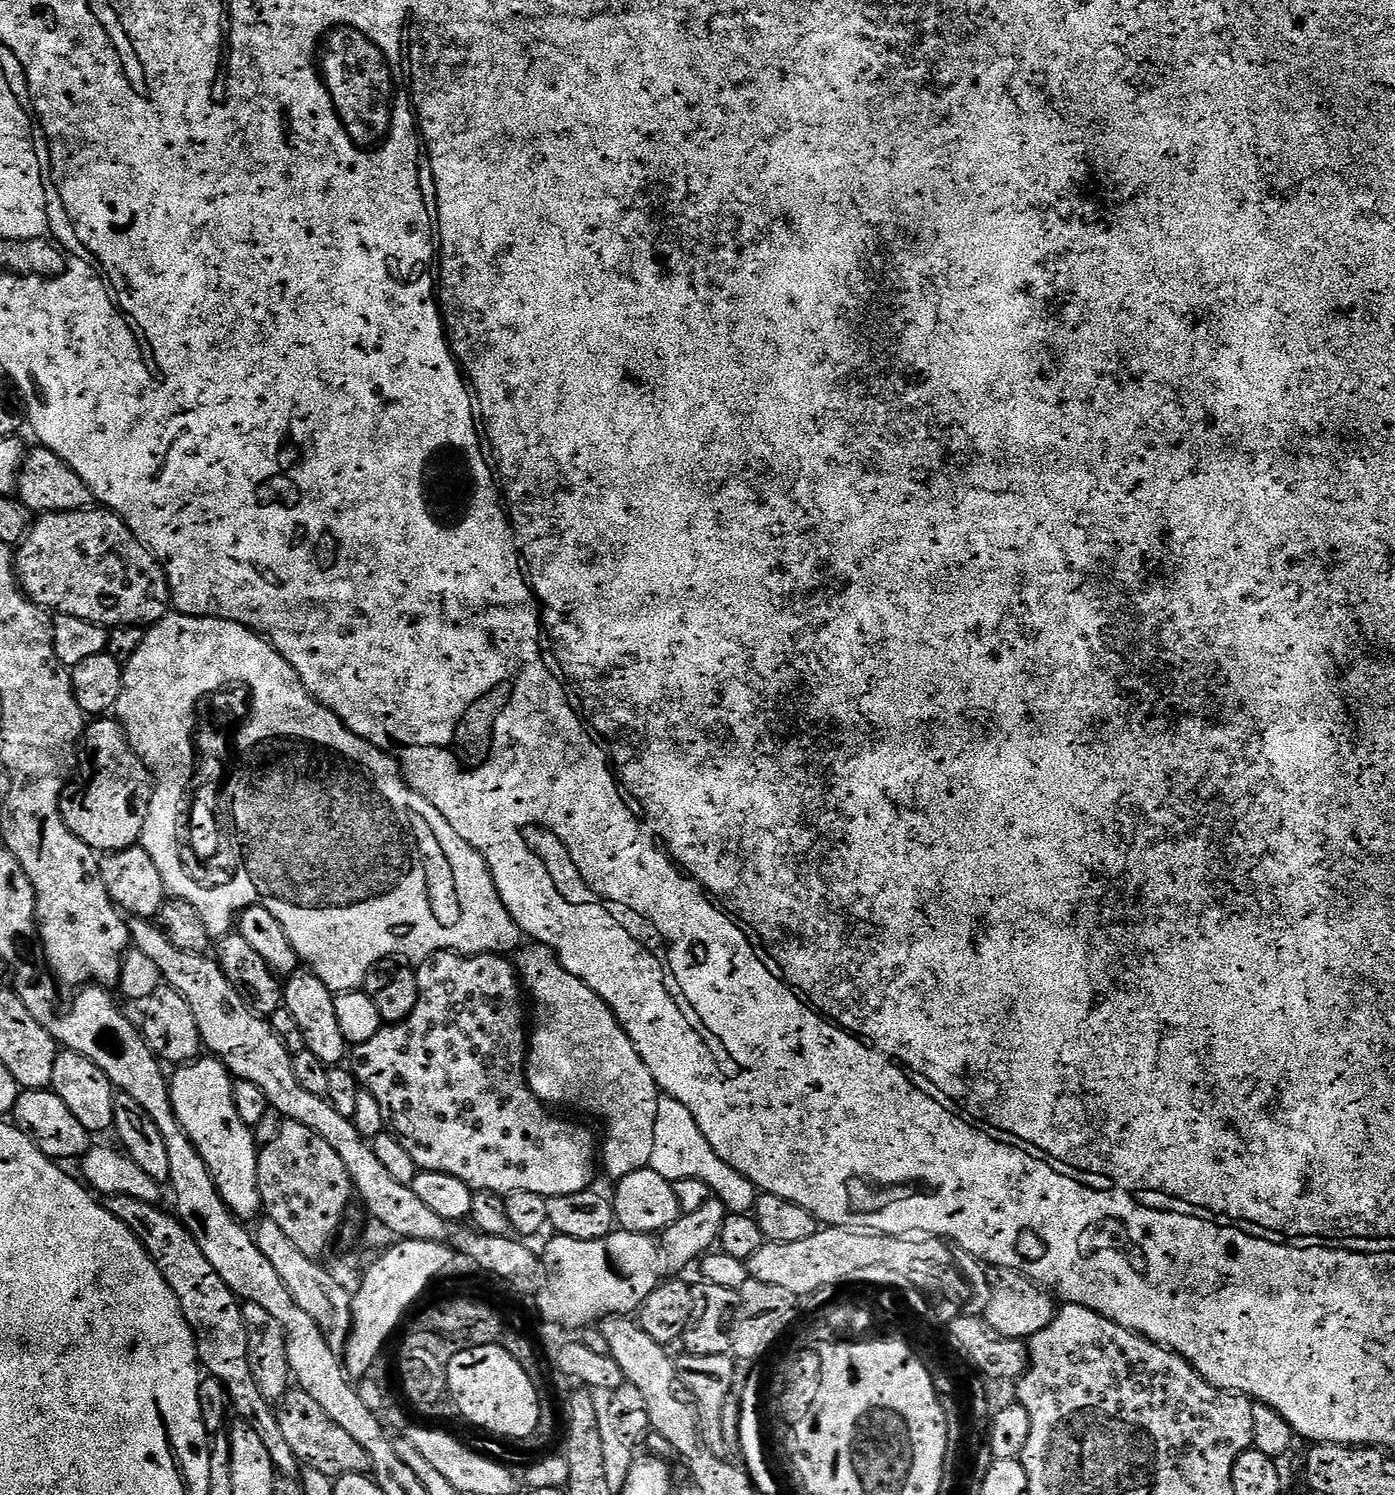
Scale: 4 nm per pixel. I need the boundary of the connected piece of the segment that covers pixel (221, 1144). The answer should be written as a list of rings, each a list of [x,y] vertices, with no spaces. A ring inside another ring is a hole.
[[[215,1058],[197,1059],[175,1069],[170,1076],[172,1108],[182,1130],[197,1148],[209,1168],[219,1194],[232,1214],[248,1222],[251,1216],[262,1212],[258,1190],[258,1145],[253,1129],[238,1118],[234,1106],[233,1077]]]

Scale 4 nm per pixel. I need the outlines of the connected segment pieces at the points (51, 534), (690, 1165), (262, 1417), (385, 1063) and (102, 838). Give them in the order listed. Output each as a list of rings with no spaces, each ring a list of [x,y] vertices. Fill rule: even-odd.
[[[100,506],[83,508],[77,512],[45,512],[35,517],[34,523],[29,528],[27,535],[20,541],[14,552],[14,563],[16,565],[16,579],[20,582],[20,589],[28,599],[33,600],[41,608],[47,608],[53,613],[62,616],[73,616],[82,618],[86,622],[100,624],[109,630],[118,626],[151,626],[157,624],[163,616],[169,615],[172,602],[172,591],[168,588],[168,575],[164,572],[164,565],[156,559],[150,549],[141,542],[137,536],[124,524],[124,519],[116,513],[105,510]]]
[[[662,1098],[658,1102],[658,1122],[654,1124],[654,1154],[651,1168],[662,1178],[667,1180],[681,1180],[682,1178],[698,1178],[710,1186],[713,1197],[724,1203],[729,1213],[751,1213],[756,1206],[758,1190],[750,1178],[738,1174],[738,1170],[731,1168],[710,1146],[706,1134],[698,1126],[694,1114],[682,1106],[682,1102]]]
[[[128,1195],[107,1197],[104,1205],[108,1212],[114,1214],[140,1239],[142,1246],[152,1255],[152,1261],[166,1278],[170,1290],[174,1290],[186,1322],[196,1333],[196,1355],[199,1363],[207,1375],[222,1382],[222,1386],[228,1391],[231,1411],[257,1432],[258,1439],[262,1441],[262,1446],[266,1446],[270,1462],[277,1473],[295,1477],[301,1471],[302,1465],[294,1450],[290,1450],[286,1443],[273,1401],[267,1400],[262,1390],[258,1390],[258,1382],[254,1382],[254,1374],[250,1374],[248,1331],[244,1325],[241,1301],[230,1290],[230,1286],[226,1286],[226,1282],[218,1278],[218,1270],[214,1270],[206,1254],[202,1254],[202,1246],[198,1246],[190,1230],[173,1213],[170,1215],[160,1209],[159,1205],[144,1203]]]
[[[449,950],[438,952],[426,960],[419,961],[416,977],[420,991],[418,1006],[414,1006],[414,1010],[401,1024],[384,1024],[378,1030],[378,1034],[370,1038],[370,1042],[355,1045],[350,1052],[350,1070],[355,1074],[361,1089],[369,1091],[386,1110],[390,1117],[391,1131],[399,1137],[401,1146],[409,1152],[417,1167],[425,1172],[454,1174],[454,1178],[466,1182],[466,1186],[470,1186],[473,1192],[496,1192],[505,1198],[512,1192],[538,1194],[547,1198],[589,1191],[593,1187],[592,1179],[596,1176],[596,1168],[598,1172],[597,1137],[596,1140],[592,1137],[590,1129],[583,1128],[582,1125],[575,1124],[572,1120],[563,1120],[562,1117],[555,1116],[552,1113],[555,1111],[545,1101],[540,1100],[528,1085],[526,1061],[530,1036],[526,1031],[526,1024],[524,1028],[526,993],[516,974],[515,963],[504,954],[462,956],[458,952]]]
[[[93,719],[84,730],[78,771],[60,795],[60,813],[68,829],[97,854],[137,847],[146,826],[148,803],[153,798],[153,773],[133,750],[120,721]]]

